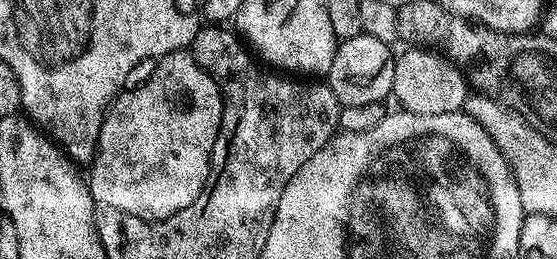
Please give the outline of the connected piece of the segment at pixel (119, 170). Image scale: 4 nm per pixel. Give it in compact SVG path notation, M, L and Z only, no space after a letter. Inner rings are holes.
M190 51L170 52L168 56L158 57L156 64L159 65L148 74L144 84L139 84L136 88L128 87L115 97L115 103L108 108L107 115L103 118L95 159L89 165L89 171L91 171L89 185L96 204L113 206L116 210L125 210L125 214L133 214L142 220L168 220L173 214L188 208L197 198L197 194L201 194L201 190L209 178L213 146L223 117L223 95L219 93L219 84L213 82L213 78L208 72L201 70L201 66L193 59Z

